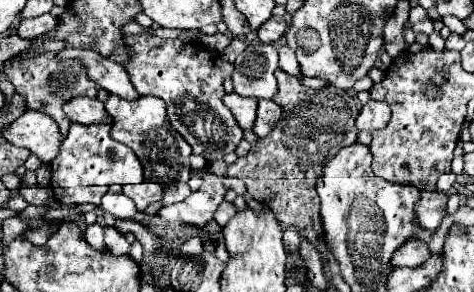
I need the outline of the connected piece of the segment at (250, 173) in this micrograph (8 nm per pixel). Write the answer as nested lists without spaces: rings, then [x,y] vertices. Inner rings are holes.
[[[279,68],[275,70],[275,78],[279,90],[273,100],[283,106],[285,118],[277,122],[267,138],[261,138],[257,146],[251,146],[251,152],[245,158],[237,158],[237,162],[227,168],[227,176],[245,180],[249,196],[269,204],[283,230],[293,226],[301,236],[315,242],[315,236],[323,232],[315,182],[321,176],[325,162],[329,162],[341,146],[357,142],[355,118],[361,104],[353,92],[335,86],[309,90],[295,76]]]

